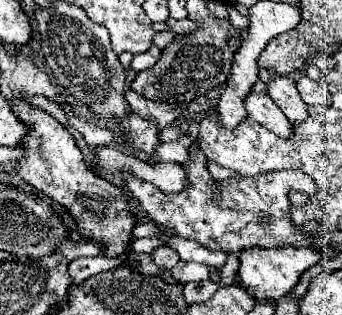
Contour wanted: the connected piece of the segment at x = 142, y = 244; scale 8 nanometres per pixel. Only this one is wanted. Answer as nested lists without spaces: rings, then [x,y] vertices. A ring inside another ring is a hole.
[[[139,238],[133,240],[133,252],[143,252],[143,254],[151,254],[155,248],[163,246],[165,242],[161,242],[159,238]]]

